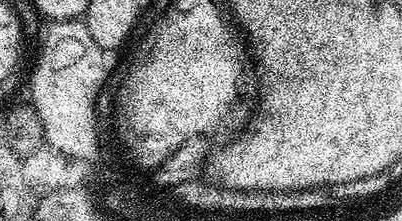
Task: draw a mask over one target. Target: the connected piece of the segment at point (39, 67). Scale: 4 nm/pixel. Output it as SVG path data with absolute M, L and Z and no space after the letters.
M82 19L57 20L46 25L47 43L34 57L35 69L31 72L30 106L42 113L46 123L45 138L64 157L94 161L99 152L97 105L99 94L108 83L108 53L89 34Z

